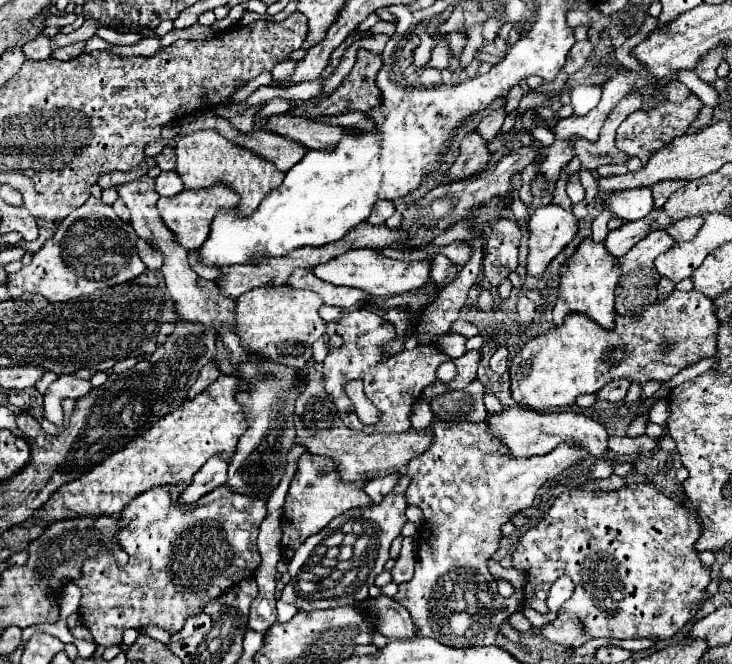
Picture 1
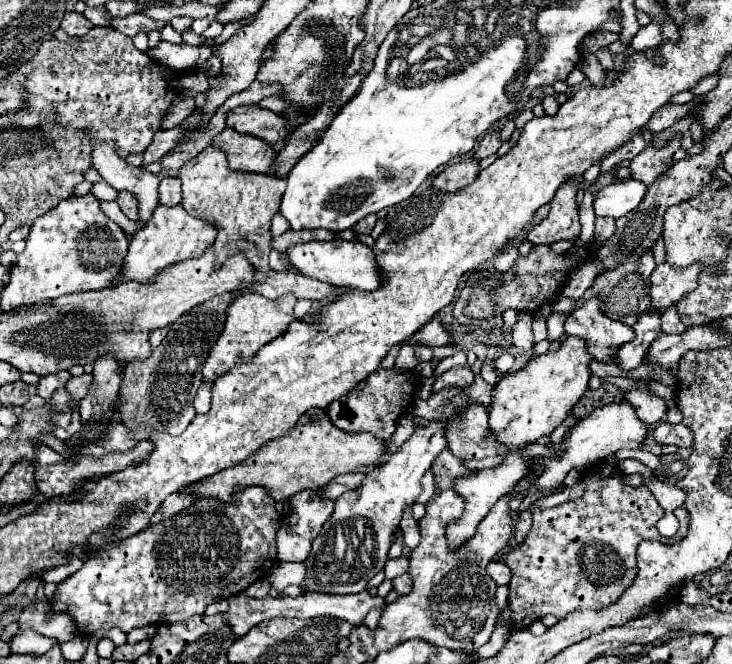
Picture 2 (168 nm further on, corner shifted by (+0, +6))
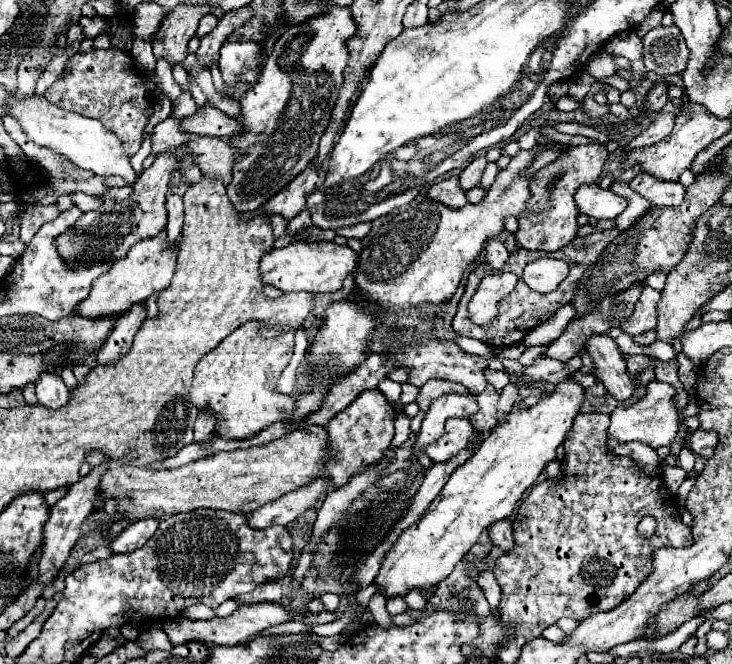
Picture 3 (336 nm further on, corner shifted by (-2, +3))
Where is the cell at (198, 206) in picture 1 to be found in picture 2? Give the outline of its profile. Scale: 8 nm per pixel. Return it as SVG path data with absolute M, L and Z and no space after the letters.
M182 204L178 206L158 206L152 214L152 218L144 224L142 230L138 230L128 246L128 254L122 262L120 276L118 280L110 282L108 286L118 286L122 282L154 282L154 278L168 266L174 266L178 262L190 260L190 258L200 258L212 244L214 244L214 228L206 220L198 220L186 210L182 210Z

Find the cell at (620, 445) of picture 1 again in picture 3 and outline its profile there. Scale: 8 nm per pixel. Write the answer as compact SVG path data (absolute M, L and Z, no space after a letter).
M698 429L698 431L694 431L694 433L690 433L688 437L686 437L686 447L692 451L692 453L698 453L698 455L702 455L702 457L712 457L712 453L714 453L714 447L716 447L716 433L712 433L712 431L702 431L702 429Z

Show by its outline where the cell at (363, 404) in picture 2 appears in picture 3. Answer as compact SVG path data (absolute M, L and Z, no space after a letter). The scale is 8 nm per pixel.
M368 389L368 391L362 391L344 411L340 411L326 425L332 453L336 453L336 463L330 463L326 467L326 475L332 477L336 487L344 485L350 479L350 475L356 473L362 465L376 463L380 459L382 451L392 443L394 419L396 419L396 409L384 397L384 393L380 389Z

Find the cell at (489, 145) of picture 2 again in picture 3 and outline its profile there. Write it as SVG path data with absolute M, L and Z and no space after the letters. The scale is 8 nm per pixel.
M476 157L476 159L460 173L460 187L466 189L466 191L472 189L472 187L476 187L476 185L480 183L480 179L482 179L482 173L484 173L486 165L488 165L488 159L486 159L486 157Z

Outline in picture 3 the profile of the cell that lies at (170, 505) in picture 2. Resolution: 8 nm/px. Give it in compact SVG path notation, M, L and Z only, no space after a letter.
M146 517L144 521L134 521L116 539L112 539L112 551L128 553L142 547L156 533L158 525L160 525L158 517Z

